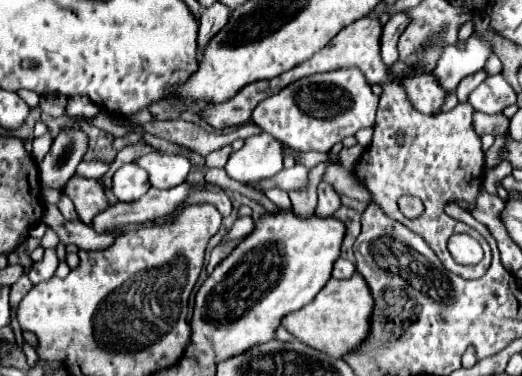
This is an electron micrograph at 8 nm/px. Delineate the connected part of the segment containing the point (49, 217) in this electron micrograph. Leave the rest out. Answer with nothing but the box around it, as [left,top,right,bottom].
[44,204,114,250]

